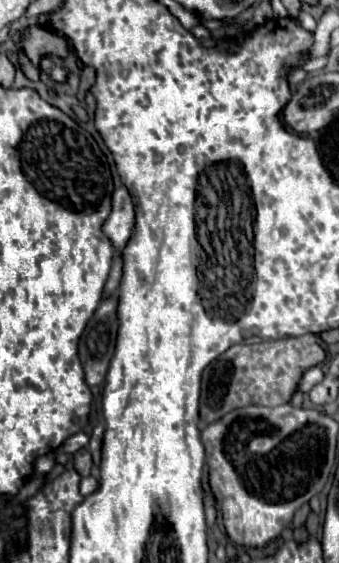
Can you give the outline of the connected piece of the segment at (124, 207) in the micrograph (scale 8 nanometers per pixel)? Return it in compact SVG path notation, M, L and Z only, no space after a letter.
M124 186L116 188L112 198L112 214L106 220L106 226L102 228L106 230L106 236L110 238L116 250L124 250L134 232L134 224L136 224L136 212L130 194Z

